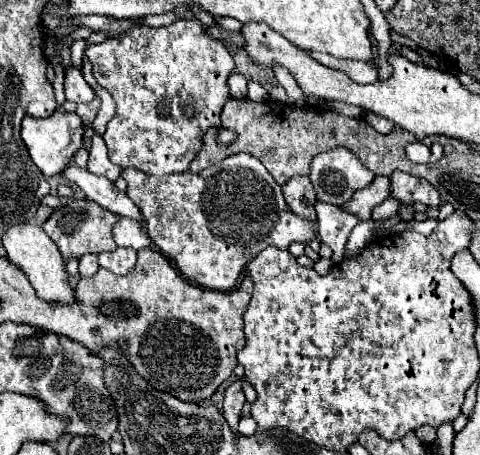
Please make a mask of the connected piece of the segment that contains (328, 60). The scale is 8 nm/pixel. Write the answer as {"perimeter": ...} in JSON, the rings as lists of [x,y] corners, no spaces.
{"perimeter":[[[371,29],[368,30],[373,42],[373,60],[371,62],[363,62],[363,60],[337,60],[329,54],[321,54],[321,52],[309,52],[317,62],[321,62],[327,68],[333,70],[341,70],[345,72],[351,80],[359,82],[359,84],[371,84],[377,80],[379,76],[379,48],[377,48],[377,40],[373,38]]]}

